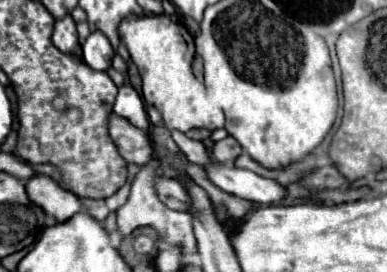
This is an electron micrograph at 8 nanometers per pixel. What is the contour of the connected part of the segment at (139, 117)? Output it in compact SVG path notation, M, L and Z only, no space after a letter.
M124 84L118 90L116 102L114 102L114 114L120 118L126 118L130 124L134 124L140 130L150 130L146 106L144 106L142 98L138 96L138 92L130 84Z

